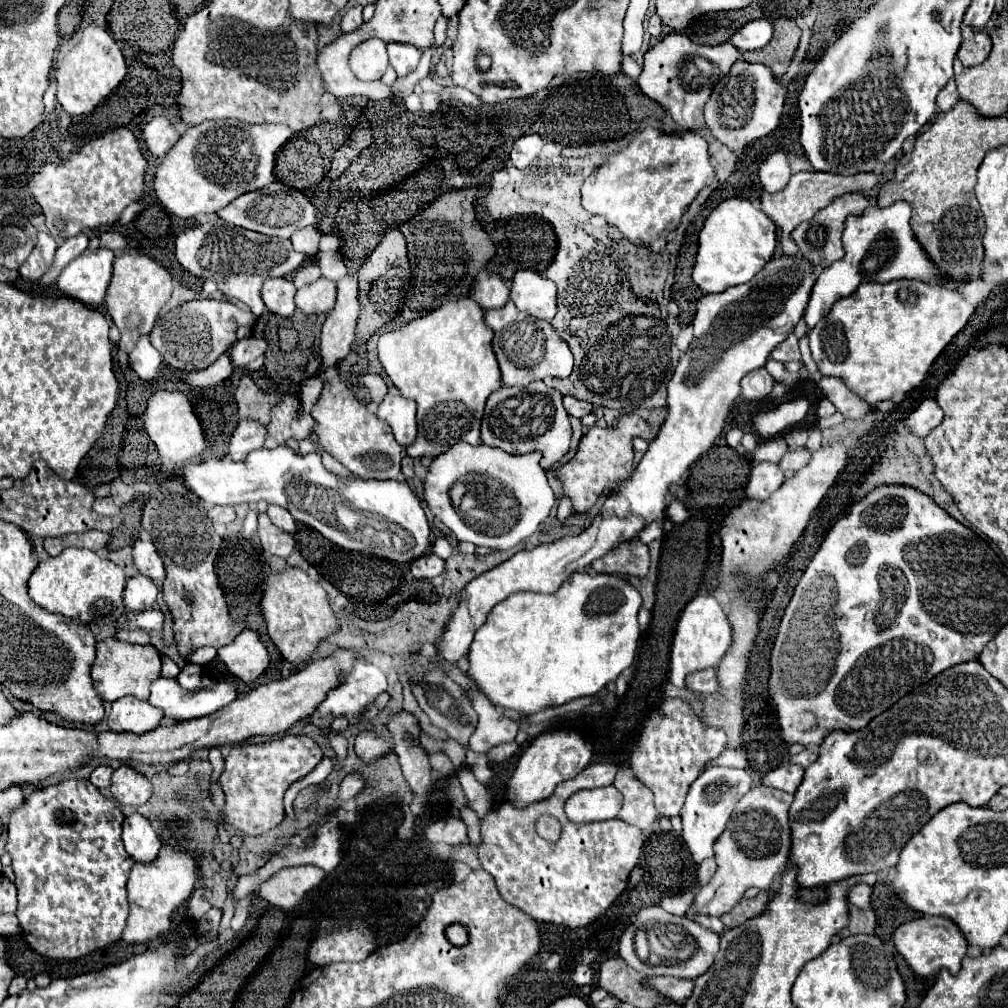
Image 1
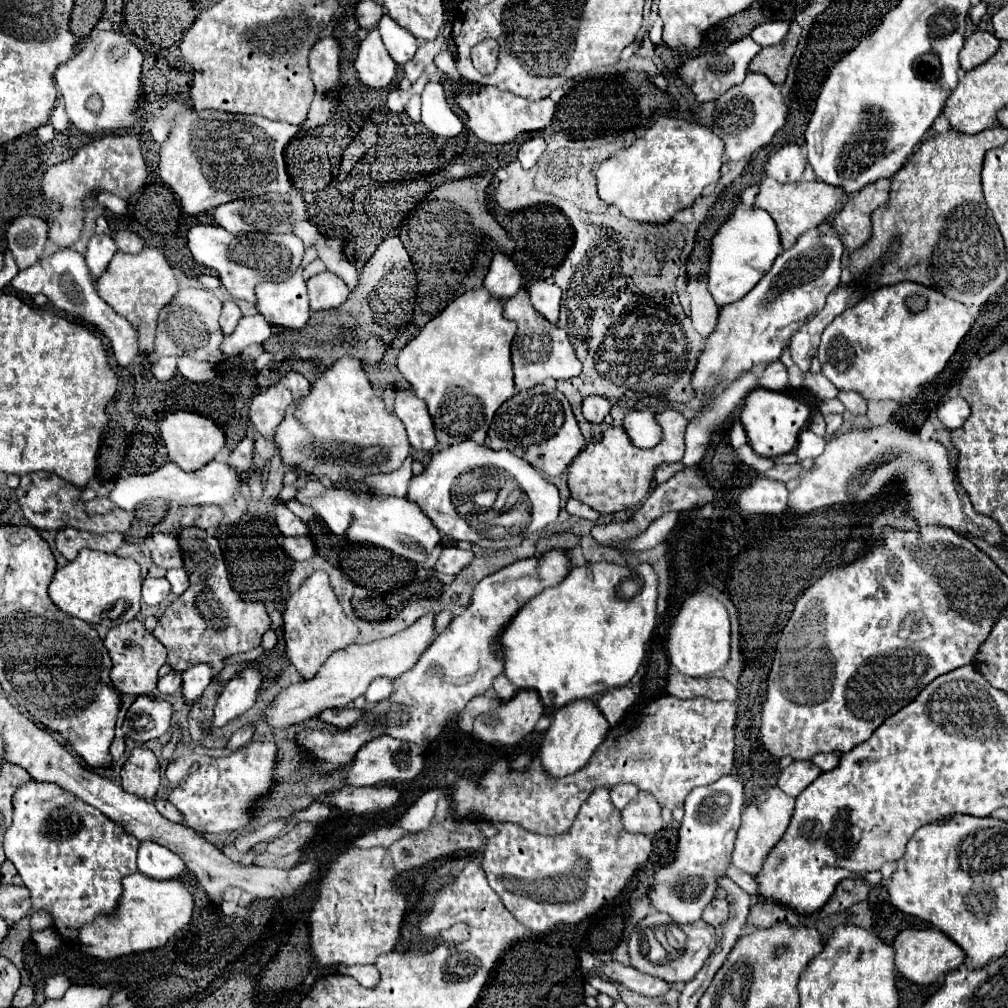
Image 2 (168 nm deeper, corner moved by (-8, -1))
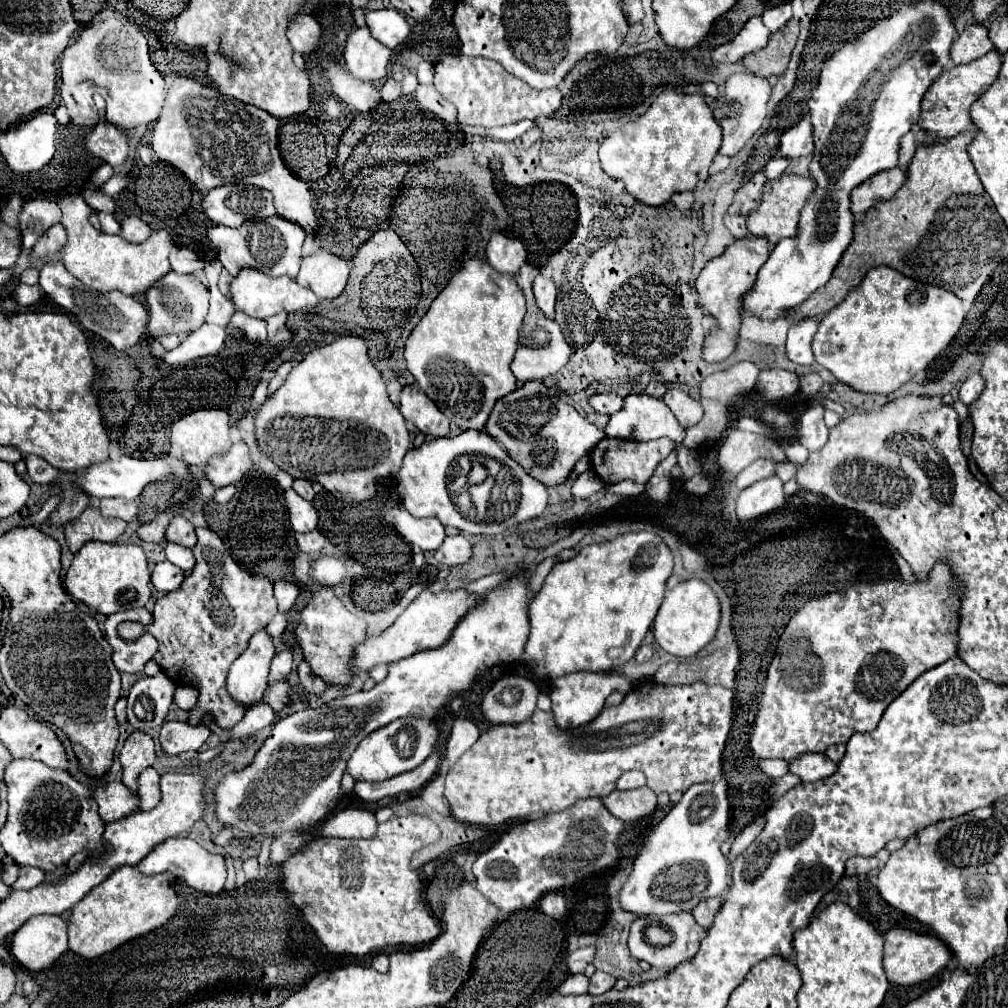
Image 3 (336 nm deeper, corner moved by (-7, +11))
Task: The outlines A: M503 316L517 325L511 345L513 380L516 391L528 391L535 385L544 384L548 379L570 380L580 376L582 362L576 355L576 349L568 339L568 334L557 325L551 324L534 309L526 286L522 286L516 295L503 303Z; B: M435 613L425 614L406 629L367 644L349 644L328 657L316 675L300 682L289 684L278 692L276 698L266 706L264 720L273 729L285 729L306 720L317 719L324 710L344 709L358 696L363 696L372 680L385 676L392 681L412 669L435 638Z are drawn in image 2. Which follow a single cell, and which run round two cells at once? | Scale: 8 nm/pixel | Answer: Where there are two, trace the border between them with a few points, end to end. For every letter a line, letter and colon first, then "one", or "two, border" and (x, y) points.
A: one
B: one

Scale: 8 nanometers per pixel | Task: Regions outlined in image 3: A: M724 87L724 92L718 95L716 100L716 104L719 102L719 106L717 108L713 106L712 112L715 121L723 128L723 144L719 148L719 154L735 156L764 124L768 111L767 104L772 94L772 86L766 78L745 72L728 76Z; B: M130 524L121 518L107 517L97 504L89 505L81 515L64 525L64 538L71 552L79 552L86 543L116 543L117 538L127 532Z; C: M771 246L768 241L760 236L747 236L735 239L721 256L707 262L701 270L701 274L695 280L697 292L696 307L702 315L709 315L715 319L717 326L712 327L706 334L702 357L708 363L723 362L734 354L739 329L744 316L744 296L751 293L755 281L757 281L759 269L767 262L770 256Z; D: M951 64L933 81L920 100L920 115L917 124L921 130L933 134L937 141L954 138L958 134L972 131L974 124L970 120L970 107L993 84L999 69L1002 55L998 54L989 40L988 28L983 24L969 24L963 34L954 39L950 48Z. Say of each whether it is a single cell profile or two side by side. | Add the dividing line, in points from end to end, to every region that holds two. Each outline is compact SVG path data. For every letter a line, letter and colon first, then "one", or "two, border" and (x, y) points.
A: one
B: one
C: one
D: two, border (992, 47), (985, 55), (973, 61), (951, 64)

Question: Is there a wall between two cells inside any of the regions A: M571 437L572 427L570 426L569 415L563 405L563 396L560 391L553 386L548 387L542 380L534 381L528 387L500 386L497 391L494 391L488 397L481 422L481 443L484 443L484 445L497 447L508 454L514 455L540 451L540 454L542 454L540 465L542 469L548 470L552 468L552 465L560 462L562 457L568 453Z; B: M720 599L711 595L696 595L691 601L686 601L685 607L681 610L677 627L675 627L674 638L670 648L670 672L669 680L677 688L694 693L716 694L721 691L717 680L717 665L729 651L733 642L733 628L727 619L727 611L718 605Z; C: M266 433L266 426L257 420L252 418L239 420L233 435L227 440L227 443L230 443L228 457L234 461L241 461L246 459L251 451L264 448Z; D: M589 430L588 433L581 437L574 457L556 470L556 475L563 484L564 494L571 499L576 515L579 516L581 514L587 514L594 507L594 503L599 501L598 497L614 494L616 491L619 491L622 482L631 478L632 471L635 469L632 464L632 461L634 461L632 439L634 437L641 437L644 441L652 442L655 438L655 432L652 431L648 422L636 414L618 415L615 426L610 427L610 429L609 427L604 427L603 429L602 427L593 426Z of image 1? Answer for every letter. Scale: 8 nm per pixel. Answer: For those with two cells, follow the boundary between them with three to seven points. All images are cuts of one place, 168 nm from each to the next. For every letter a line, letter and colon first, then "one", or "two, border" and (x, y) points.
A: one
B: two, border (716, 668), (709, 667), (690, 673), (683, 681), (690, 690)
C: one
D: one

